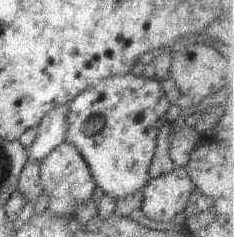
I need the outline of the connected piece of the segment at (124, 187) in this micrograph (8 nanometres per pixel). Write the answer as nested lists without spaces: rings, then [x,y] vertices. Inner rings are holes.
[[[132,73],[106,77],[72,100],[65,141],[72,143],[84,157],[103,195],[117,202],[138,193],[147,184],[156,137],[167,121],[169,106],[170,101],[159,81]]]

